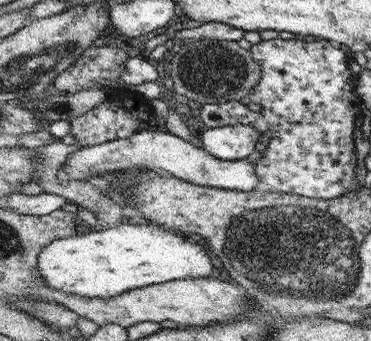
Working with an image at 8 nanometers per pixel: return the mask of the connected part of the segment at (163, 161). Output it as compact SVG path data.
M141 131L129 139L107 141L95 147L81 147L79 151L71 153L67 161L61 165L57 179L87 181L91 177L133 169L137 165L143 165L145 169L149 167L149 171L159 171L199 187L215 187L215 189L229 189L229 191L253 191L259 187L259 179L255 175L255 163L249 163L247 159L219 161L213 155L209 155L203 147L199 149L193 143L187 143L163 131Z

